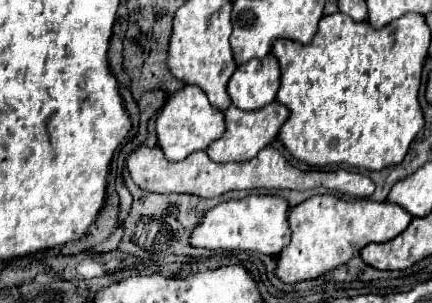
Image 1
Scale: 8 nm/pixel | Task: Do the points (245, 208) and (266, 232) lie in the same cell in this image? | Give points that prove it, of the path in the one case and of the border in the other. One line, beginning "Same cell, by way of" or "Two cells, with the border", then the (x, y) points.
Same cell, by way of (251, 222)

